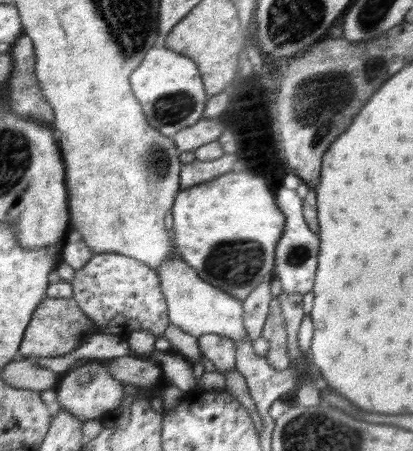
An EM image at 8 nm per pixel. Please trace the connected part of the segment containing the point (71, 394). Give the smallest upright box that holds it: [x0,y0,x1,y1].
[54,360,125,424]

